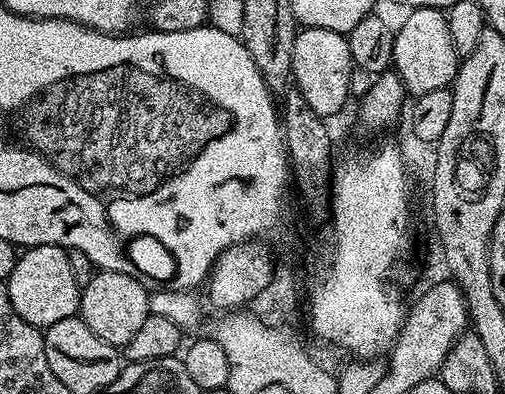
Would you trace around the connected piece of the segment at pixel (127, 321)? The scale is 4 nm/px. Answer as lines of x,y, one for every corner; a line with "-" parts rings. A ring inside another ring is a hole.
96,272
87,285
82,286
79,295
78,316
100,339
116,347
122,347
133,339
134,333
145,323
147,314
151,312
149,290
140,278
130,277
124,273

